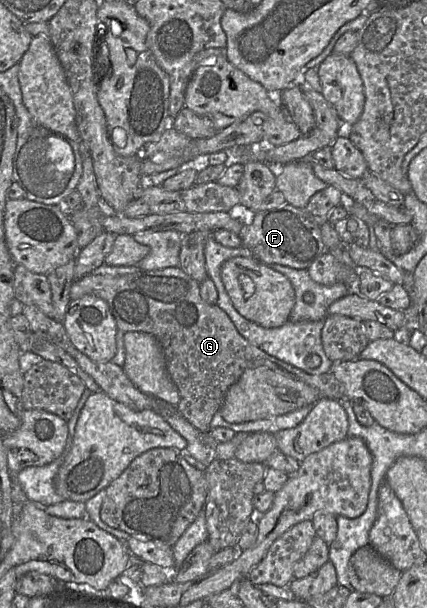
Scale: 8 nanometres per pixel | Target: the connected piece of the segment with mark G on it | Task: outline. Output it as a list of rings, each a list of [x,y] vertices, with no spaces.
[[[180,267],[138,271],[120,276],[89,274],[75,280],[70,289],[71,300],[79,299],[84,295],[94,295],[105,300],[116,320],[118,329],[125,333],[132,331],[148,333],[158,340],[164,353],[167,371],[180,394],[180,401],[176,408],[190,424],[201,432],[211,431],[210,423],[214,414],[220,411],[227,391],[247,369],[267,368],[314,387],[322,397],[345,400],[344,387],[331,372],[321,375],[307,374],[266,354],[247,341],[217,304],[208,304],[201,298],[200,283],[184,273]]]

